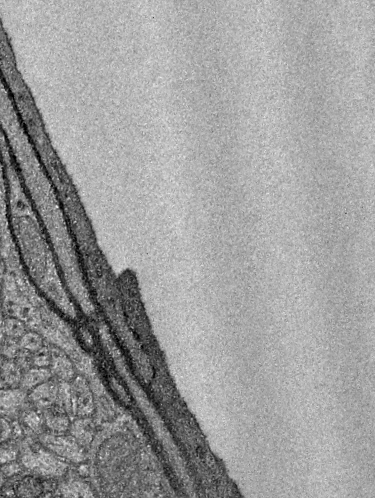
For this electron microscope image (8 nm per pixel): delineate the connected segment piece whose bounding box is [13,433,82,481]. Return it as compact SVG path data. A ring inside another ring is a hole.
M17 433L13 442L18 449L17 461L21 466L44 478L59 481L71 470L82 470L44 448L37 438L22 437Z

